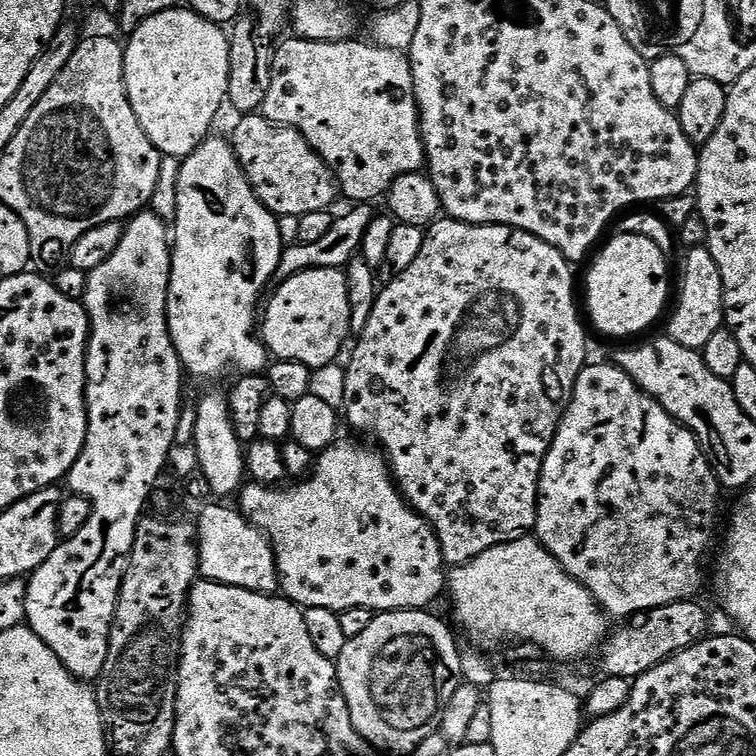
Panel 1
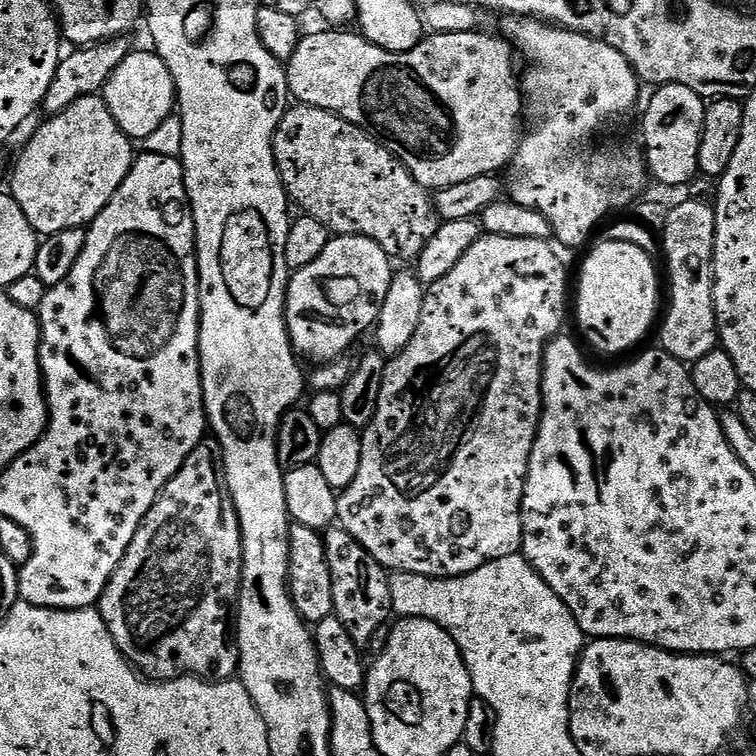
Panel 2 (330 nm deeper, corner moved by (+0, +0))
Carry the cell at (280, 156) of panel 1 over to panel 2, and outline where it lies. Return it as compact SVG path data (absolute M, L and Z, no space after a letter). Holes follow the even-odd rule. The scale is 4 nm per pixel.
M297 103L295 106L289 107L288 111L285 112L282 122L276 131L276 137L272 139L272 145L274 146L276 169L280 175L280 180L284 184L284 191L287 192L289 201L297 203L305 216L318 218L318 222L322 222L322 226L326 226L329 233L341 236L365 236L374 242L378 242L378 246L382 246L382 250L386 250L386 254L397 261L408 260L408 262L412 262L422 254L422 250L428 245L430 238L434 238L434 234L439 230L442 221L436 215L436 205L429 189L423 188L412 177L410 170L406 170L403 162L394 154L390 154L390 150L386 150L369 132L364 132L358 126L346 122L341 116L335 116L332 112L315 108L309 104Z

